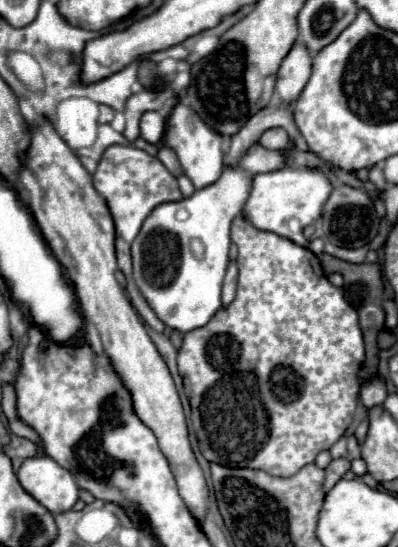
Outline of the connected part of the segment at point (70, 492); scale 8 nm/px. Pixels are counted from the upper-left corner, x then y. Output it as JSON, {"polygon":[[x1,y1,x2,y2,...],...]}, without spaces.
{"polygon":[[50,456,26,458,18,470,18,480,24,490,52,514,58,510,70,510,78,500,74,476,58,466]]}

